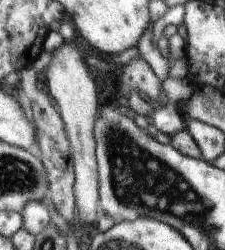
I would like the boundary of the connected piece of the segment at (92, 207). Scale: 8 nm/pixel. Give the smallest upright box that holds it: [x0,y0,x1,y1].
[45,41,99,224]

